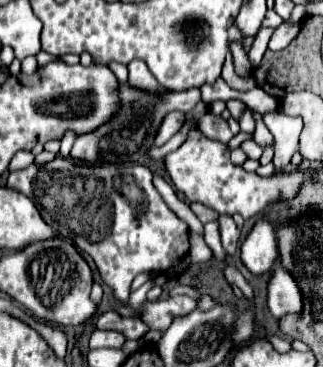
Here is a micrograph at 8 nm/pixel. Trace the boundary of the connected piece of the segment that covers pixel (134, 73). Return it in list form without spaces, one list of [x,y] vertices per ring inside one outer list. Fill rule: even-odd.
[[[130,61],[128,63],[128,83],[136,89],[152,91],[152,93],[162,94],[165,90],[154,81],[154,77],[148,73],[148,67],[142,61]]]

